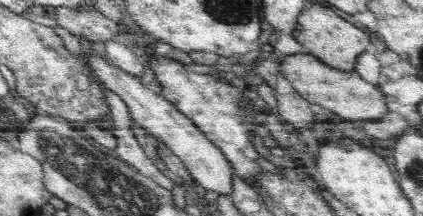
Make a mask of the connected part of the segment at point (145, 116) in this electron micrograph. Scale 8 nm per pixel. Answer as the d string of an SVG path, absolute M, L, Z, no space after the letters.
M84 53L84 59L88 61L88 65L93 71L93 75L97 77L97 81L110 90L112 93L120 96L124 100L126 107L129 109L130 117L137 123L146 134L150 134L156 141L162 141L172 155L176 155L178 159L184 162L191 177L205 187L207 190L216 191L219 194L230 194L232 191L232 178L235 176L233 166L226 159L222 150L212 141L206 138L203 131L190 121L184 114L181 114L172 103L166 98L158 96L148 87L142 84L139 77L113 66L108 63L107 58L100 58L94 54Z

